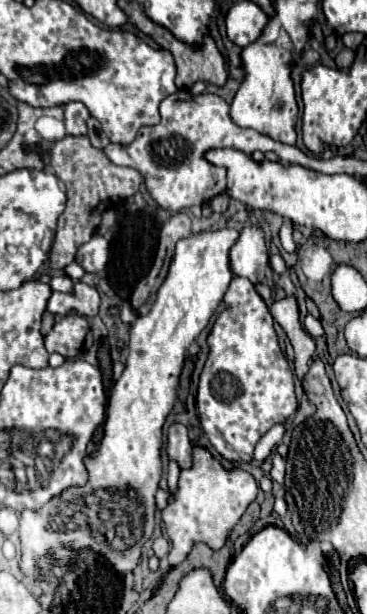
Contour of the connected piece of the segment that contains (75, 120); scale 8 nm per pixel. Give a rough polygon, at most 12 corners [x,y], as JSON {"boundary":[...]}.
{"boundary":[[82,103],[64,107],[68,135],[84,135],[90,111]]}

